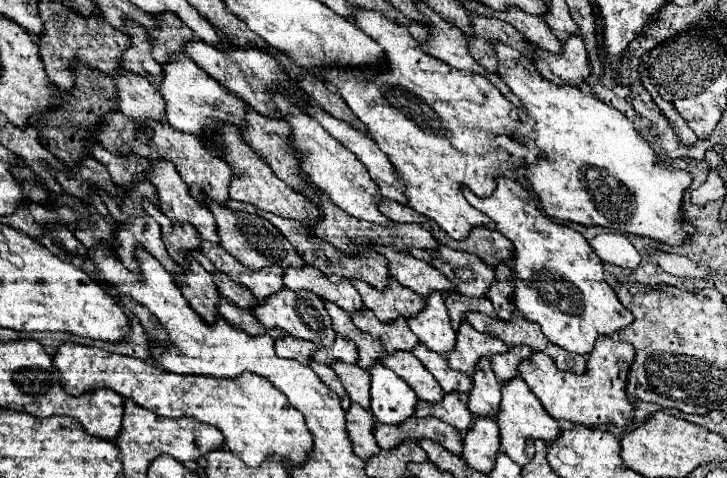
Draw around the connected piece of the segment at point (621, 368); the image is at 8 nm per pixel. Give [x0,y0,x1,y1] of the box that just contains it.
[518,336,634,428]

